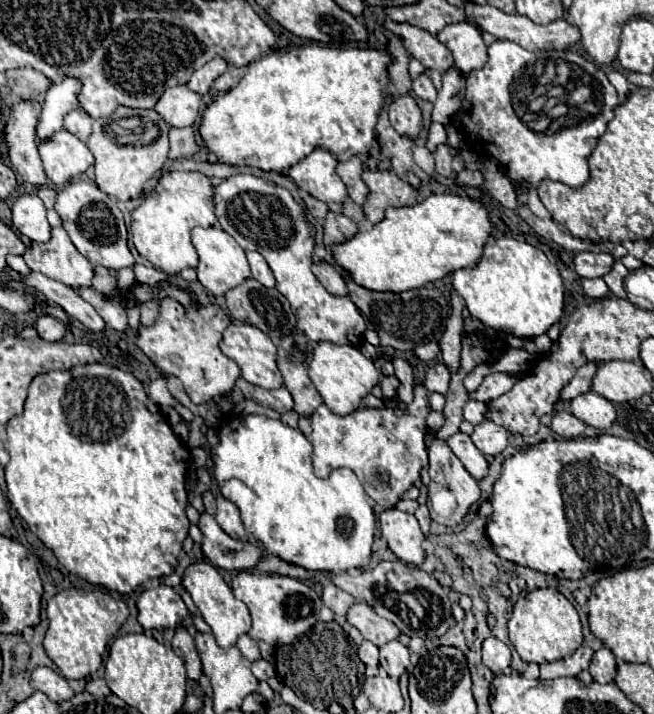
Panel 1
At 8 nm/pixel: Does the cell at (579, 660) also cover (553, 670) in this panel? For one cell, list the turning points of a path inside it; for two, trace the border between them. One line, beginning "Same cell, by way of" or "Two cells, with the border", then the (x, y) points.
Same cell, by way of (566, 672)

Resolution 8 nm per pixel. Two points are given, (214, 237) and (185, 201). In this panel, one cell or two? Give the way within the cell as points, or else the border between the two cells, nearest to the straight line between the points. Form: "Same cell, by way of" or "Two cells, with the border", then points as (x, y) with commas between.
Two cells, with the border (196, 270), (199, 264), (199, 256), (195, 247), (193, 247), (193, 242), (191, 241), (191, 231), (195, 227), (207, 228), (218, 225)

